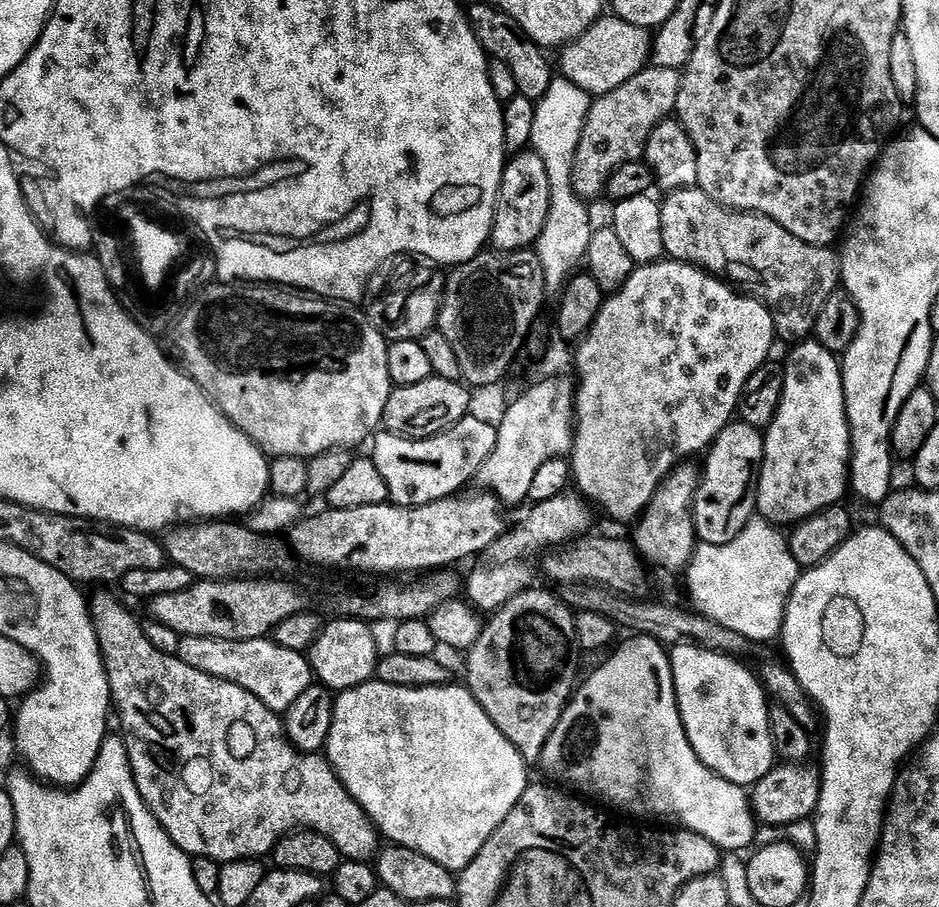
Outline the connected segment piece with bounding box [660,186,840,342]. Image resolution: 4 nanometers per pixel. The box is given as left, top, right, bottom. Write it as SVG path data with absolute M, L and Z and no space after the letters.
M699 186L667 193L663 197L660 213L664 251L671 259L694 264L711 276L723 278L741 293L755 296L772 312L776 335L781 341L800 342L813 335L819 311L827 299L838 292L840 284L838 256L831 247L808 245L762 214L726 209L707 197Z

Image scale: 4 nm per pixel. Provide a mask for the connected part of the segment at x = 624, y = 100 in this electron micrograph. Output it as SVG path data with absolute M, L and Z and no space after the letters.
M649 66L630 78L630 82L618 86L618 90L593 99L572 170L572 186L581 200L593 202L603 197L612 172L641 159L652 131L675 113L680 77L675 68Z

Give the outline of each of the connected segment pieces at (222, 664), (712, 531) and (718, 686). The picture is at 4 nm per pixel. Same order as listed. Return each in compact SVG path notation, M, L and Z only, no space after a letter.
M181 637L177 656L202 673L242 686L277 714L284 714L294 704L294 700L314 682L312 668L303 653L281 647L267 637L246 642Z
M743 422L730 423L717 434L703 460L700 488L696 491L696 501L692 503L696 539L702 544L734 542L734 538L738 538L738 534L742 534L744 527L757 515L756 491L760 481L760 467L764 461L764 432Z
M696 644L675 645L671 649L668 661L672 667L680 717L684 723L690 746L694 746L698 758L708 769L726 778L730 784L741 786L757 784L777 763L768 721L770 700L757 673L751 672L747 668L749 665L741 662L737 657L724 656L721 652L711 652Z

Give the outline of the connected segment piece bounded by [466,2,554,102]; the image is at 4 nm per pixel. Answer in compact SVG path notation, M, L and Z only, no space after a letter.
M486 2L476 4L472 9L468 8L466 16L476 32L478 42L484 47L485 56L496 60L512 75L516 83L515 91L519 95L530 98L534 102L543 98L546 90L550 90L550 82L554 78L554 68L548 65L545 49L539 48L532 39L526 35L522 26L514 22L506 13L497 8L491 8Z

